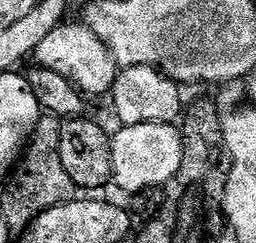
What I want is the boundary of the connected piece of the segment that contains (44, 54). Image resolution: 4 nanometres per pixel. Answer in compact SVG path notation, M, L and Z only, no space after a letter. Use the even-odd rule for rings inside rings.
M64 22L53 30L53 34L41 38L41 46L37 46L33 53L34 63L40 68L57 70L57 74L69 78L75 83L76 88L88 97L106 97L121 69L105 46L105 42L101 42L101 38L97 38L97 34L93 34L91 28L82 22L71 23Z

